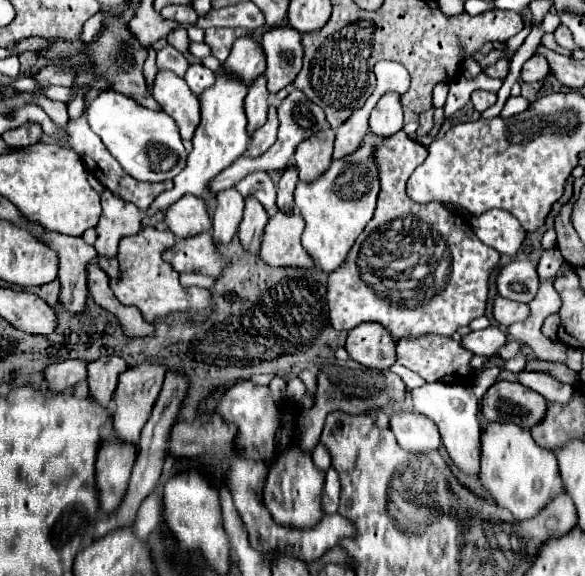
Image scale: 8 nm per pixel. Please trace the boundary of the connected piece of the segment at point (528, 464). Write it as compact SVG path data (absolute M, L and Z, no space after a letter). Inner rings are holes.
M490 422L484 428L480 482L494 502L510 510L516 520L534 518L546 506L548 498L564 492L554 452L534 444L530 432L516 424Z

